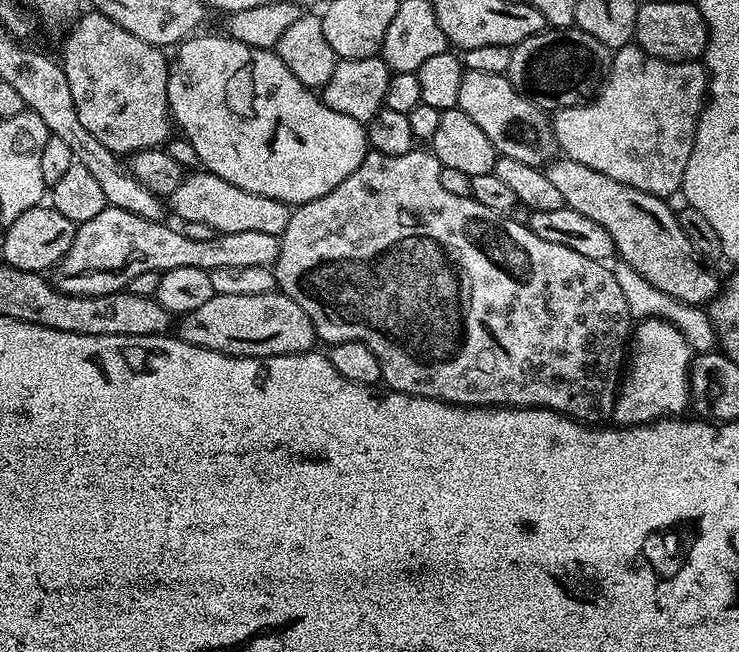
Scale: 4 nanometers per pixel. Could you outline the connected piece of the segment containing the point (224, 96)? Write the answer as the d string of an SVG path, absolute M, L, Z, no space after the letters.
M197 34L188 37L183 44L175 49L176 57L171 57L168 65L168 110L173 121L180 123L180 128L184 131L184 136L188 139L188 144L192 147L192 152L201 160L203 167L207 171L214 173L218 178L226 182L231 182L233 186L238 186L238 190L246 190L250 194L262 194L266 198L274 198L278 202L289 206L299 206L310 202L314 198L322 198L322 194L330 194L338 182L346 182L358 166L362 166L364 155L370 150L368 147L368 133L365 125L360 124L354 118L346 118L346 114L338 114L338 110L330 110L323 99L313 89L307 88L282 62L282 58L277 56L275 51L266 48L251 48L246 46L246 42L238 42L231 34L224 36L204 36Z

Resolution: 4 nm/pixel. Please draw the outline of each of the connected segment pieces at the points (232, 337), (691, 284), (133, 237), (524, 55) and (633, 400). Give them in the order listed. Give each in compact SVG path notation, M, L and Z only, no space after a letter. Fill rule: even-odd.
M279 290L262 294L214 294L210 302L198 306L198 310L183 313L179 320L180 325L174 328L179 340L227 356L297 356L299 352L313 351L318 344L314 322L310 322L306 310L302 310L294 298Z
M567 158L553 160L544 168L544 173L561 192L564 207L578 210L578 214L604 227L606 234L614 238L616 256L638 270L650 286L658 286L662 294L670 294L670 298L693 306L707 305L719 296L721 277L716 277L712 269L715 267L709 261L696 255L694 246L690 246L690 238L682 234L679 215L674 208L672 212L668 205L671 203L665 197L634 190L634 186L610 178L610 174L598 174L598 170L590 170L590 166Z
M104 208L102 214L90 218L90 222L79 225L74 234L74 242L70 242L70 250L51 269L52 285L71 296L97 296L111 292L123 292L128 284L146 271L166 273L171 268L194 266L203 272L210 273L218 267L266 267L272 268L280 253L280 237L274 234L261 234L259 230L242 230L238 234L221 232L206 242L197 242L195 238L186 238L179 227L171 228L168 222L147 220L138 214L130 214L130 210Z
M577 27L548 28L526 38L522 43L512 48L510 70L506 75L512 81L512 85L530 102L534 102L549 114L555 114L561 108L573 108L593 99L603 86L611 64L612 52L602 42L598 42L598 38L590 38L590 34L586 34Z
M640 320L630 336L630 355L611 419L621 428L633 428L635 424L651 424L653 420L683 417L690 408L693 359L692 345L669 320Z

